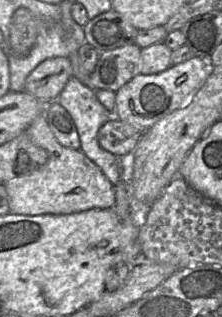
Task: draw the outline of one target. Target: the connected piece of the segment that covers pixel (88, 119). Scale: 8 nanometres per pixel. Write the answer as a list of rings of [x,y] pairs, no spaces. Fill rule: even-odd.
[[[74,76],[68,79],[57,101],[68,111],[76,126],[80,140],[80,150],[102,170],[113,185],[116,185],[122,179],[121,159],[101,148],[97,140],[99,129],[113,117],[113,114],[98,101],[95,90],[82,84]]]

